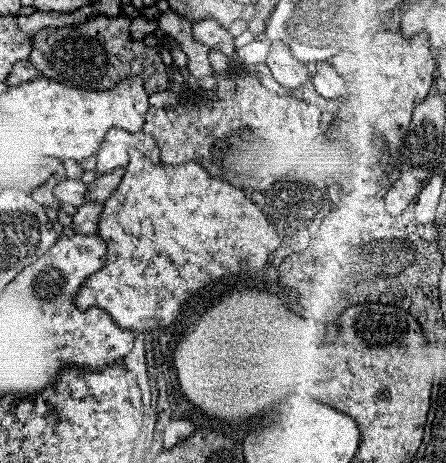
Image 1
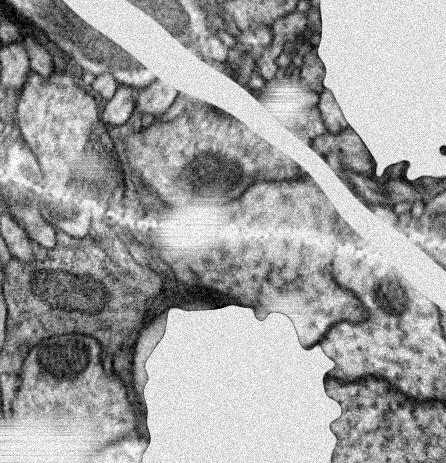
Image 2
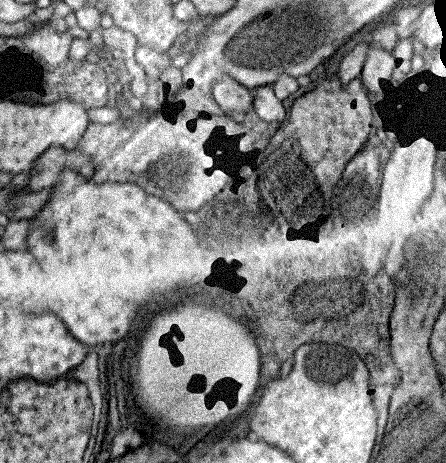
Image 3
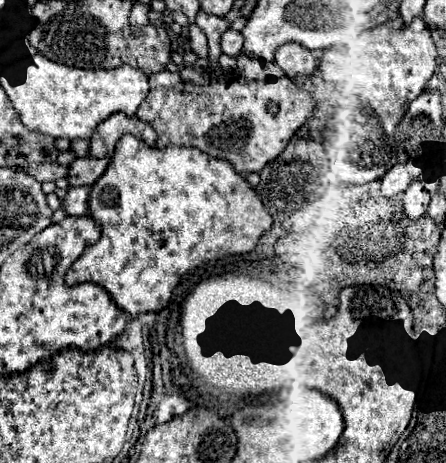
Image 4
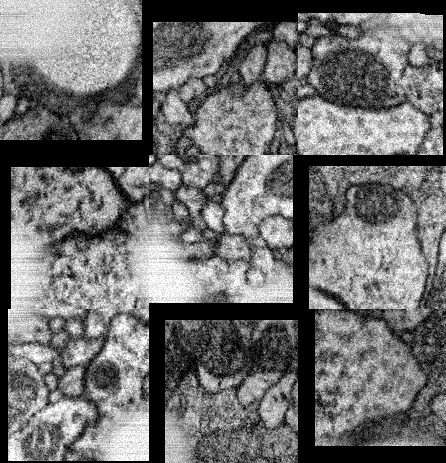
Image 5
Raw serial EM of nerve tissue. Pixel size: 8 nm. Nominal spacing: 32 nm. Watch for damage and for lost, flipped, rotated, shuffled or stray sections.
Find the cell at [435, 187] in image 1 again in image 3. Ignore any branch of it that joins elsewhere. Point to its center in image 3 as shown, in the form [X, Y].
[376, 248]

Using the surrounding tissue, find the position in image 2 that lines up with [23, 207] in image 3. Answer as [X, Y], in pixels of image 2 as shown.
[380, 193]

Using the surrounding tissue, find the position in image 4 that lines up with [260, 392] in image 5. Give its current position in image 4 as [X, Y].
[403, 185]

